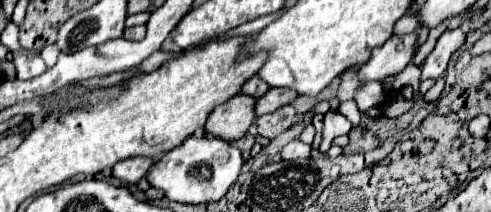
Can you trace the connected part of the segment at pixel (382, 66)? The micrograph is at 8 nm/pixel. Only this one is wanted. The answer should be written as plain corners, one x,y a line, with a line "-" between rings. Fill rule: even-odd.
418,33
408,35
394,35
390,37
384,47
376,49
368,63
360,67
360,79
362,83
368,81
384,81
388,75
396,75
406,69
406,65
412,61
416,53

